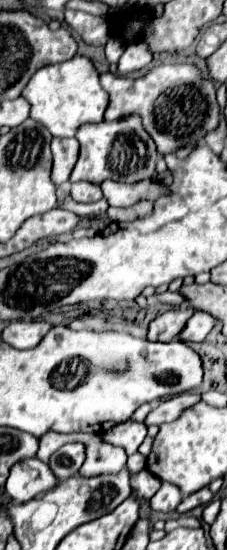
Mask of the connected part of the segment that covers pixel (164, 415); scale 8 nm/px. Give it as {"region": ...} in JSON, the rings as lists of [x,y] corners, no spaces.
{"region":[[[182,393],[176,395],[172,399],[166,399],[162,403],[158,403],[146,417],[146,425],[162,425],[168,421],[174,421],[182,409],[188,409],[190,405],[196,405],[202,399],[200,393]]]}

